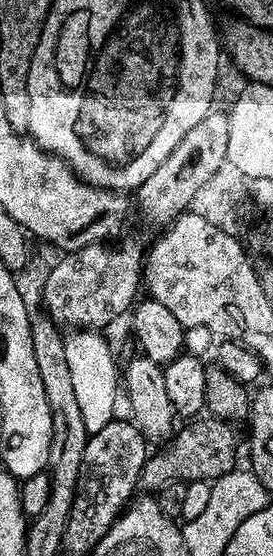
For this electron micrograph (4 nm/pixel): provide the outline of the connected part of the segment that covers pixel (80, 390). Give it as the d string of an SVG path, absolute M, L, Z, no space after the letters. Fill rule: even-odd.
M76 329L65 338L66 365L70 368L70 381L74 384L74 398L82 413L89 436L105 428L114 419L116 411L116 391L118 395L118 367L112 356L112 347L96 329Z

